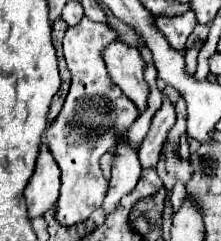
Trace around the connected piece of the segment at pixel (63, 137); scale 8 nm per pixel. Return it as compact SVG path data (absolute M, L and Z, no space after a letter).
M88 17L78 25L68 27L64 35L64 57L72 73L72 85L60 117L46 131L46 145L62 171L56 215L60 225L82 223L94 209L102 207L104 193L108 193L108 181L102 177L98 161L106 151L116 147L120 135L140 115L136 105L110 81L102 61L102 49L116 39L116 33L106 23L94 23Z

